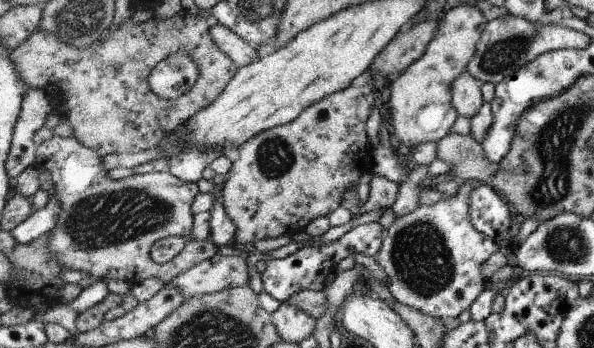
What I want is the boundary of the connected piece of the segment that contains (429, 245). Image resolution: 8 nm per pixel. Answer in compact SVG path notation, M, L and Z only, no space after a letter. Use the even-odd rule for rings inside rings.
M469 180L466 183L460 183L460 190L455 196L445 197L446 200L440 201L432 206L426 206L422 204L414 212L404 215L396 219L393 224L387 229L383 238L383 244L381 245L380 251L378 251L375 260L382 266L387 275L387 285L390 293L395 297L396 302L413 307L426 315L432 316L433 318L442 319L454 319L458 317L462 311L466 311L474 303L474 300L480 295L482 289L484 289L484 277L480 273L480 265L496 251L496 249L501 249L501 245L496 245L492 238L486 237L483 233L480 233L474 225L471 223L471 217L469 212L469 197L472 195L474 187L476 187L476 182L480 183L479 180Z

